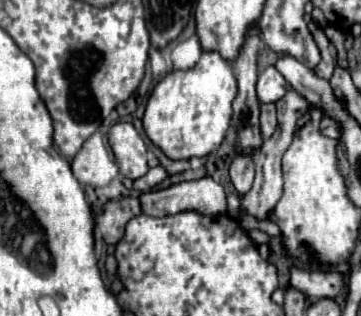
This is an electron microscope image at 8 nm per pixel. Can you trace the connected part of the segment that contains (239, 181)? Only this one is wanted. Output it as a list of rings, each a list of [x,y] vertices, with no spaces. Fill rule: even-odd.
[[[237,154],[235,160],[231,162],[231,168],[229,168],[231,182],[241,194],[247,194],[253,184],[253,160],[255,160],[255,154]]]

